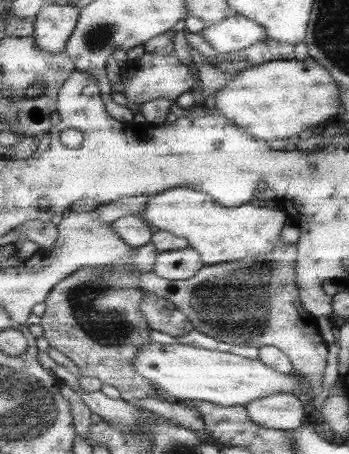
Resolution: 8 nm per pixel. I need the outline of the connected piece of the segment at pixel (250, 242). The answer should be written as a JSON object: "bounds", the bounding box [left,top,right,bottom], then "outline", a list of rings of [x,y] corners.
{"bounds":[142,188,290,264],"outline":[[[172,188],[148,198],[148,208],[142,218],[158,232],[174,232],[178,238],[184,238],[190,248],[200,254],[202,264],[224,264],[268,256],[276,250],[284,226],[290,224],[282,206],[260,208],[256,204],[246,204],[240,208],[228,208],[220,206],[212,196],[192,188]]]}

